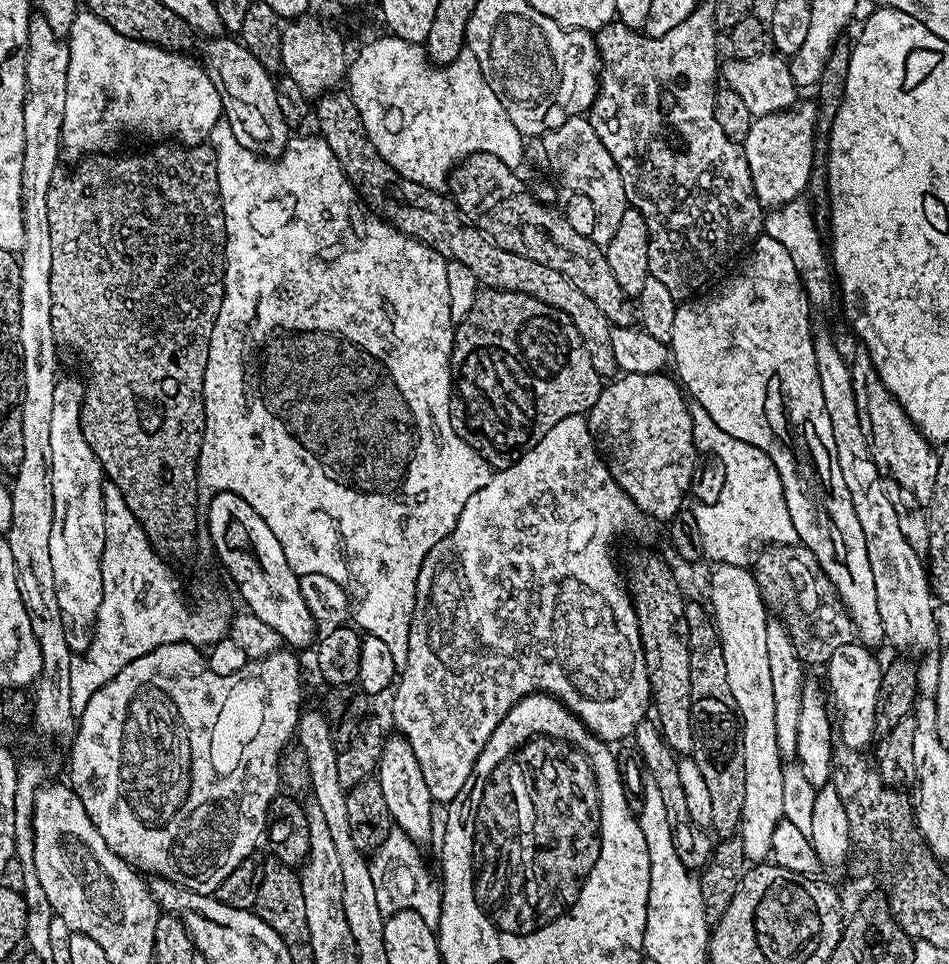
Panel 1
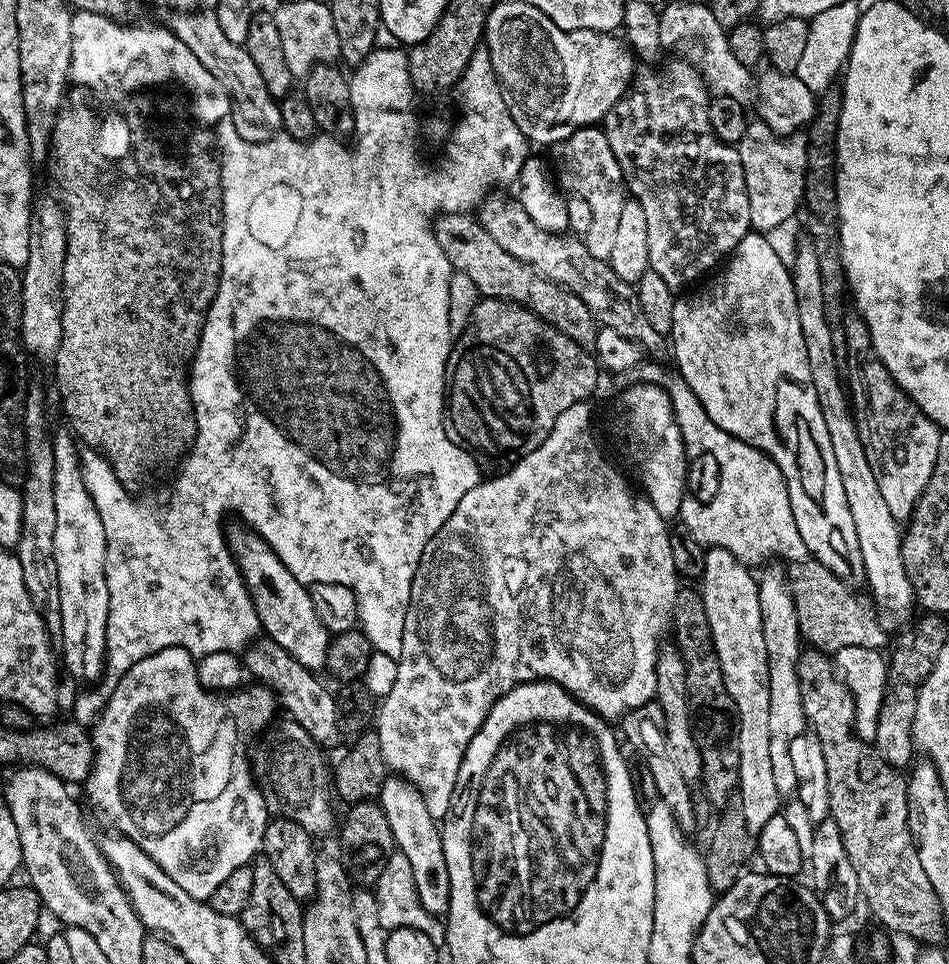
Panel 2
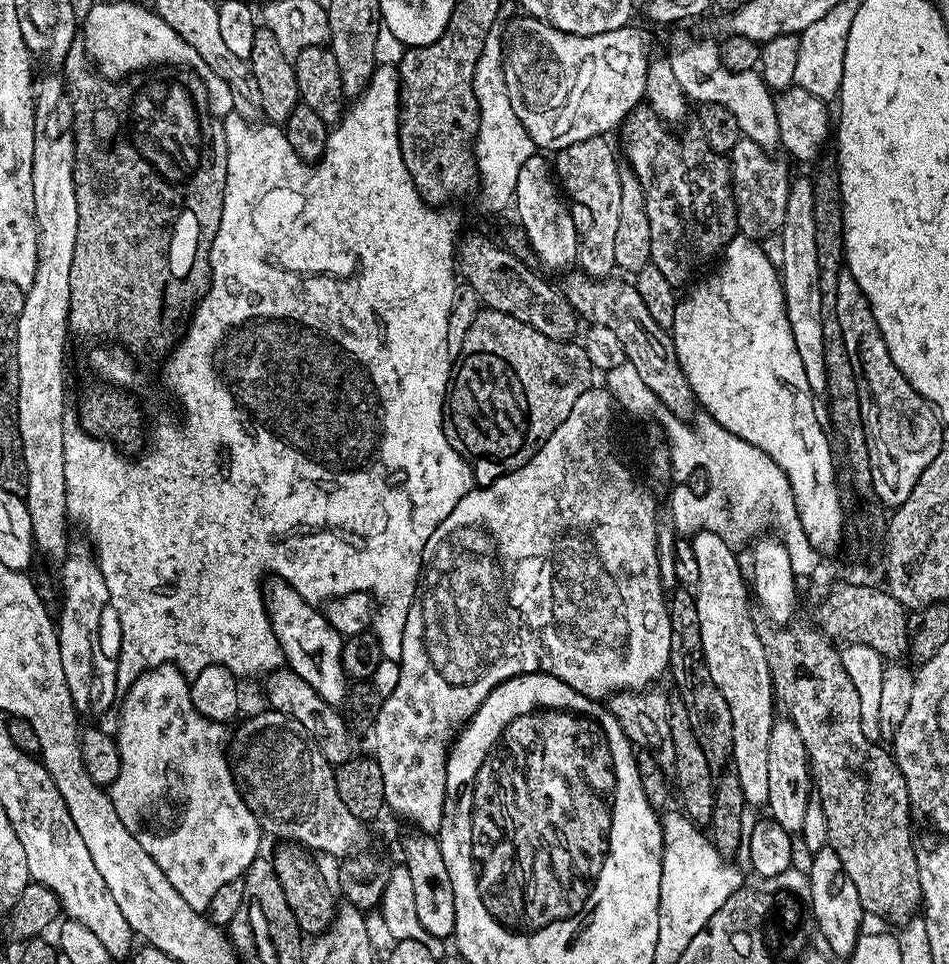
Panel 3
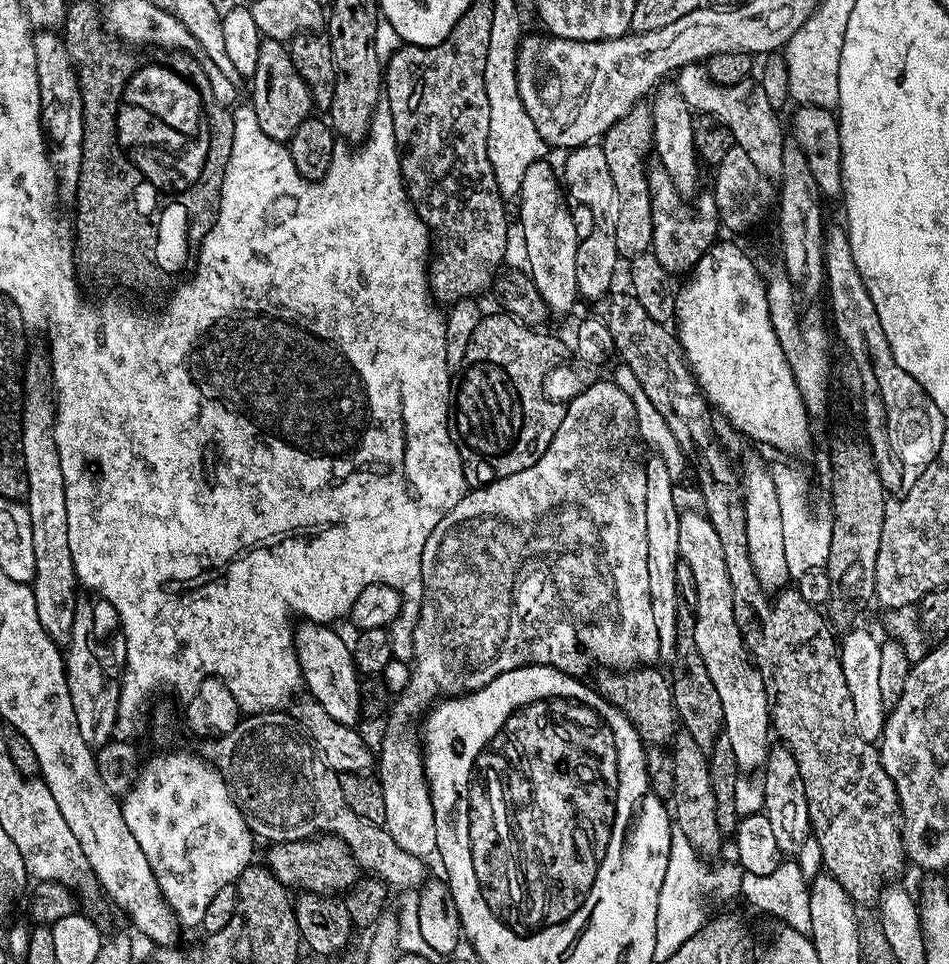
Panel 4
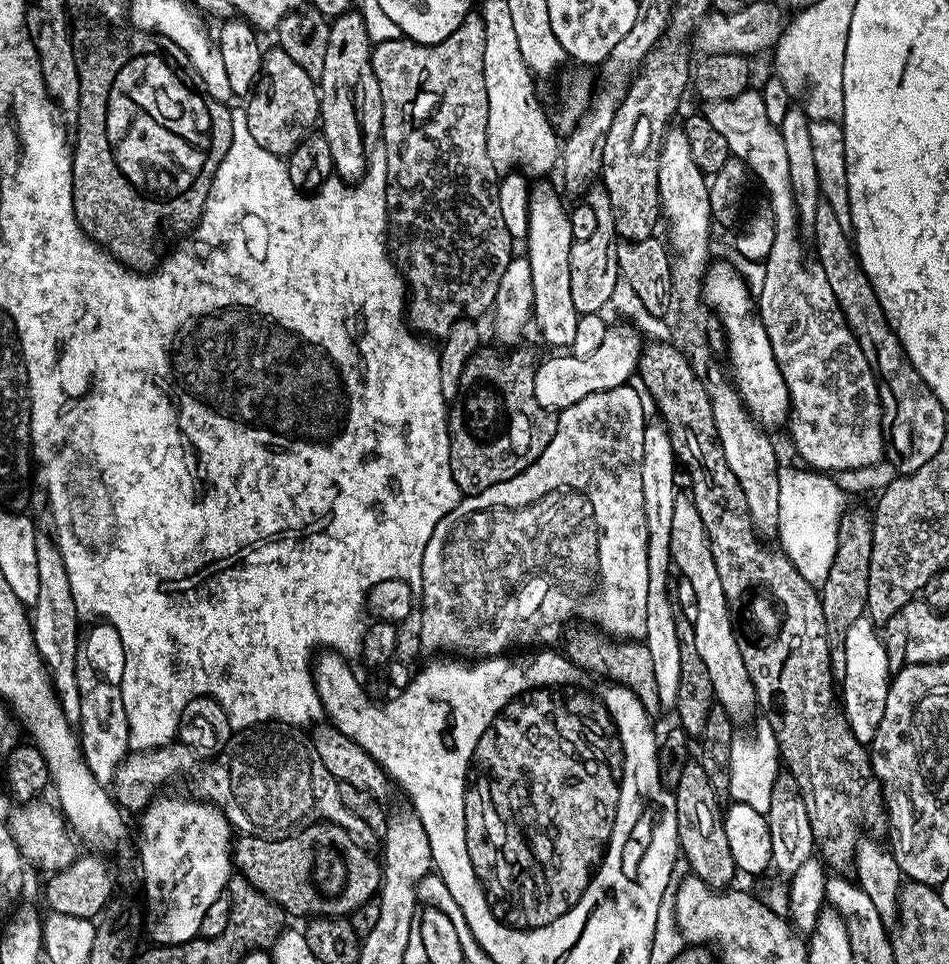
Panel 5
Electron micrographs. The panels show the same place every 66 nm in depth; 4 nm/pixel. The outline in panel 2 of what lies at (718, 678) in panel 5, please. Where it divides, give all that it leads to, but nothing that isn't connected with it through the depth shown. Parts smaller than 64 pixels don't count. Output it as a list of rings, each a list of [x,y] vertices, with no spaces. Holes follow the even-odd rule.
[[[709,548],[703,554],[704,577],[698,583],[698,591],[706,606],[706,622],[710,622],[712,645],[722,678],[730,698],[734,698],[736,718],[740,721],[736,735],[740,759],[738,803],[749,833],[759,834],[762,826],[766,826],[766,822],[777,816],[782,808],[782,798],[778,794],[770,762],[770,674],[768,651],[762,634],[762,610],[758,606],[760,585],[753,569],[730,554],[729,550]]]

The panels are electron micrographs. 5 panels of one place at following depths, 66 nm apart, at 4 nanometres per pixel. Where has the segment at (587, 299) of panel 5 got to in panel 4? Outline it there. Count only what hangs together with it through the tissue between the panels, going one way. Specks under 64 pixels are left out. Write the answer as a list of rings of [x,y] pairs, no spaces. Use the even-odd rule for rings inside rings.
[[[599,143],[584,144],[581,148],[571,149],[565,156],[568,157],[564,160],[564,172],[562,168],[563,187],[575,203],[590,206],[590,214],[594,214],[594,230],[590,230],[590,235],[580,241],[576,251],[576,291],[583,299],[585,296],[588,300],[599,301],[613,291],[612,275],[616,272],[616,260],[621,259],[614,242],[614,230],[618,230],[618,190],[614,190],[610,165]]]

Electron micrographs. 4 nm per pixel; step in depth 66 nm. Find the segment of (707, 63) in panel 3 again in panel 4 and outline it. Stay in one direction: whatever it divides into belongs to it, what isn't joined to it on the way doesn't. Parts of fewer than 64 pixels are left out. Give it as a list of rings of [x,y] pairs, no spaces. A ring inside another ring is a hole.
[[[703,63],[687,64],[678,73],[678,87],[682,98],[691,106],[693,113],[705,112],[718,118],[730,130],[735,147],[750,154],[750,162],[762,175],[779,178],[782,174],[782,150],[786,143],[786,128],[780,125],[778,110],[766,98],[766,90],[752,78],[737,84],[719,84],[708,73]]]

